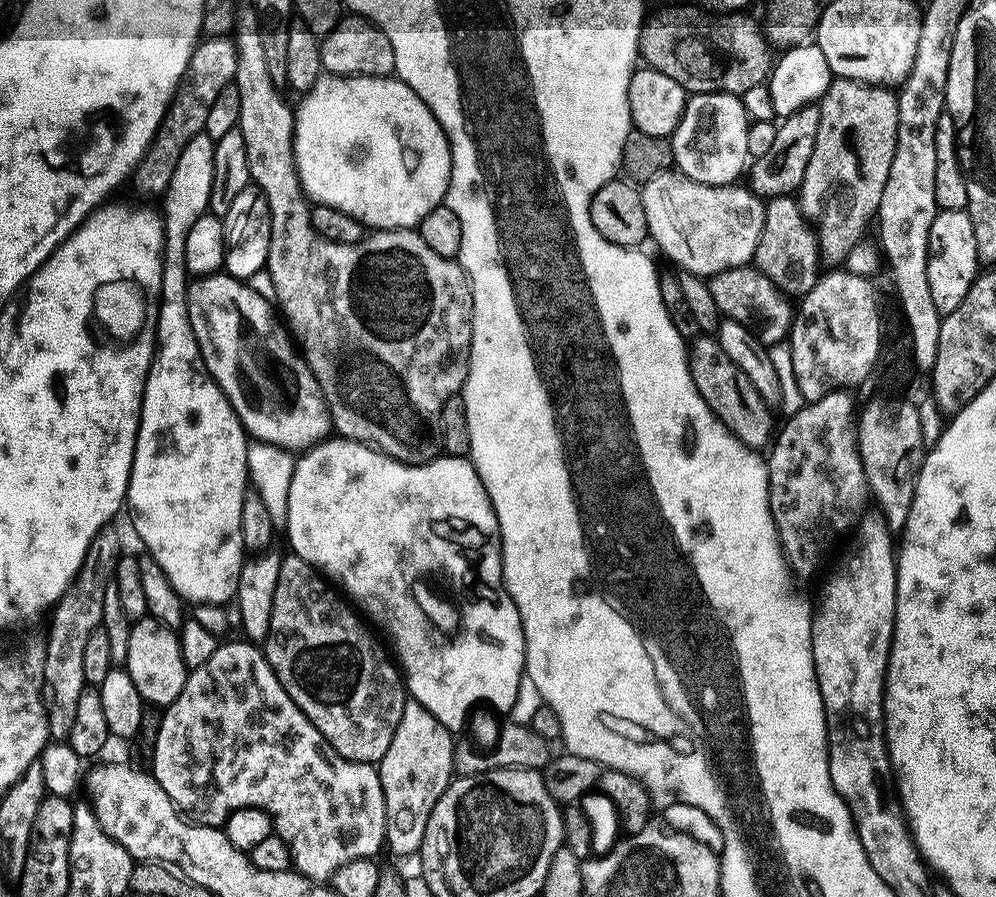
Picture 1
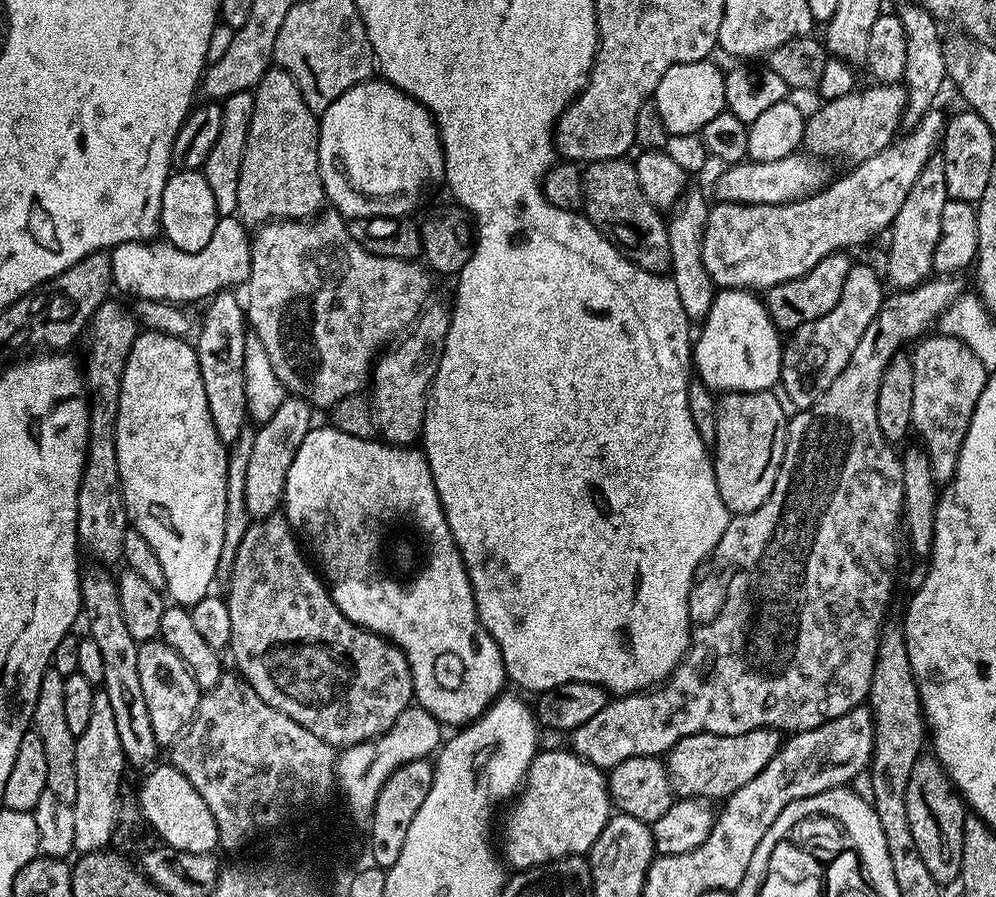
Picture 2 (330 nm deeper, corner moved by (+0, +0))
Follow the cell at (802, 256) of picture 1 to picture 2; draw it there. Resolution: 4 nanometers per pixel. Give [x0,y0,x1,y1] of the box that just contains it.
[804,83,906,166]

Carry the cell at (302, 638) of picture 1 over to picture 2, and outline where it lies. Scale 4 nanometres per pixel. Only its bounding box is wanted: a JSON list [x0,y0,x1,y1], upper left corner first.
[226,514,414,750]

